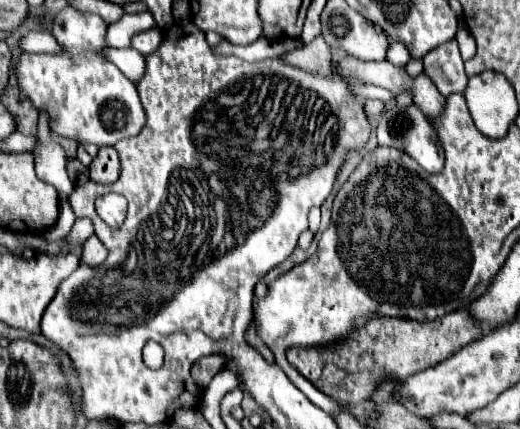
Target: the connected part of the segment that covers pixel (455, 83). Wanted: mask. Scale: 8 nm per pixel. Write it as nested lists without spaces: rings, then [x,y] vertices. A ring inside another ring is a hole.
[[[457,40],[445,42],[445,46],[437,46],[423,58],[423,72],[433,80],[443,96],[463,92],[467,86],[467,74],[463,70],[463,58],[459,54]]]

